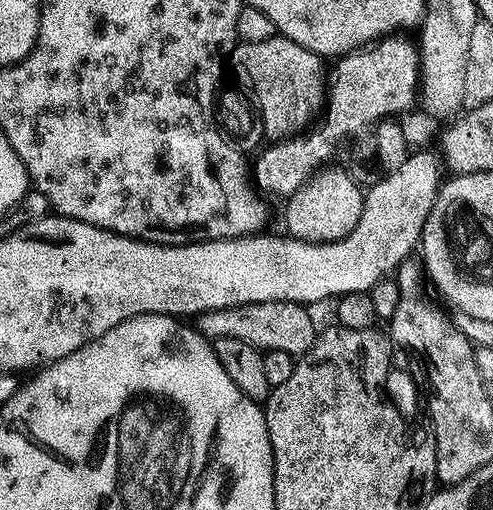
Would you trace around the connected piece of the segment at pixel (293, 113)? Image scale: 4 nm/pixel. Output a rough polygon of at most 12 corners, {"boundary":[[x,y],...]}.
{"boundary":[[276,36],[236,44],[229,70],[271,140],[325,96],[324,59]]}

